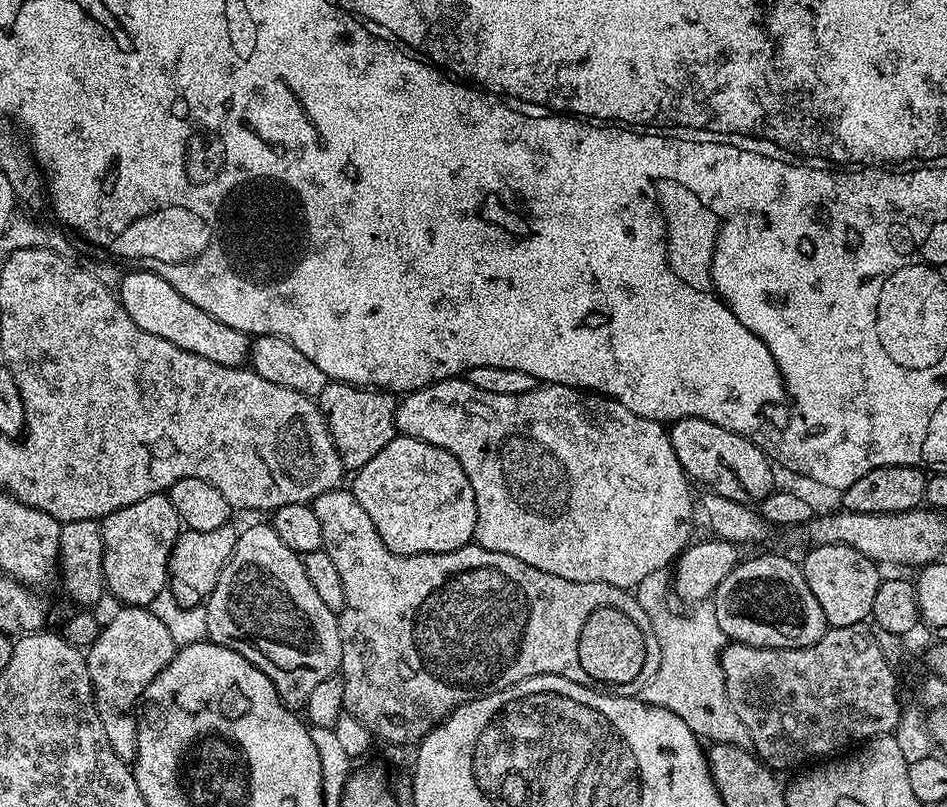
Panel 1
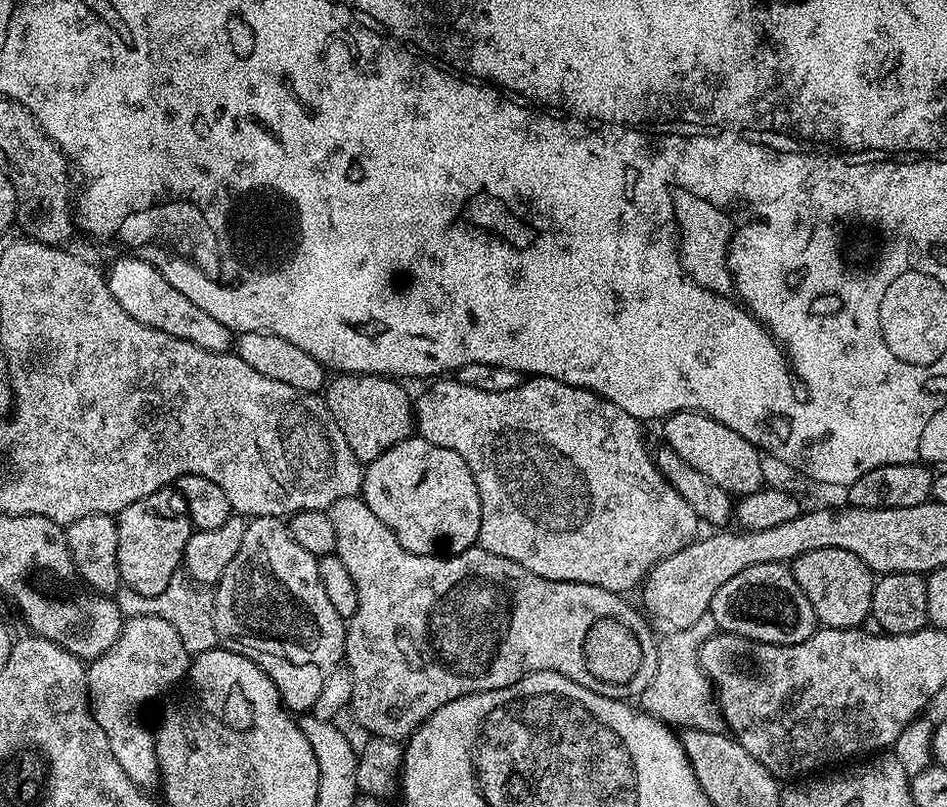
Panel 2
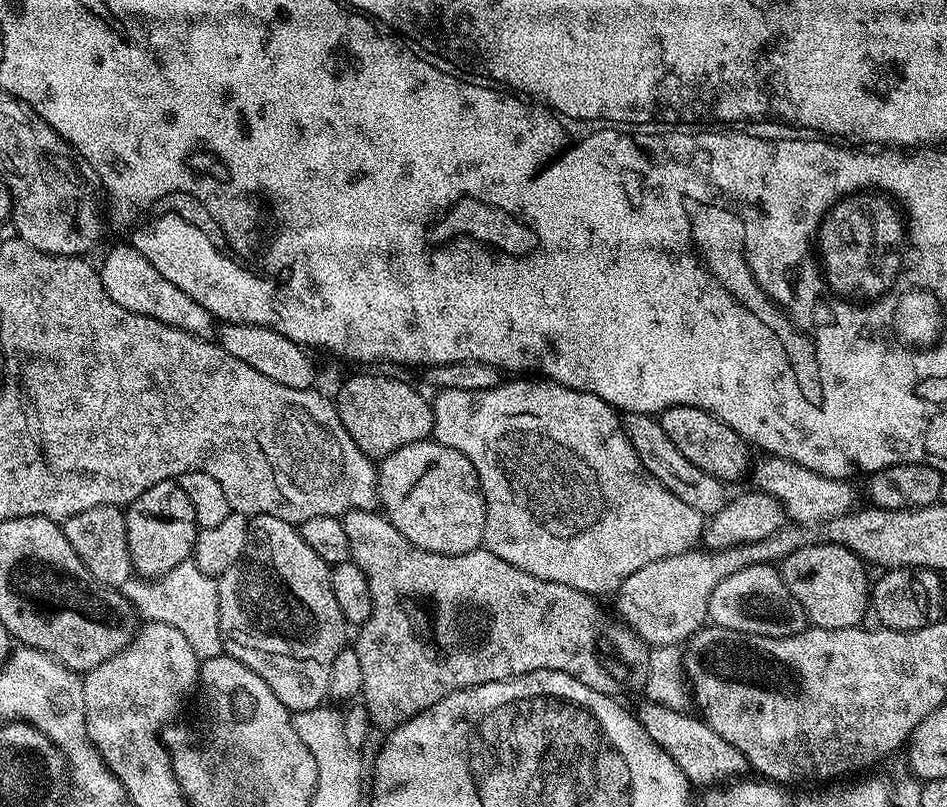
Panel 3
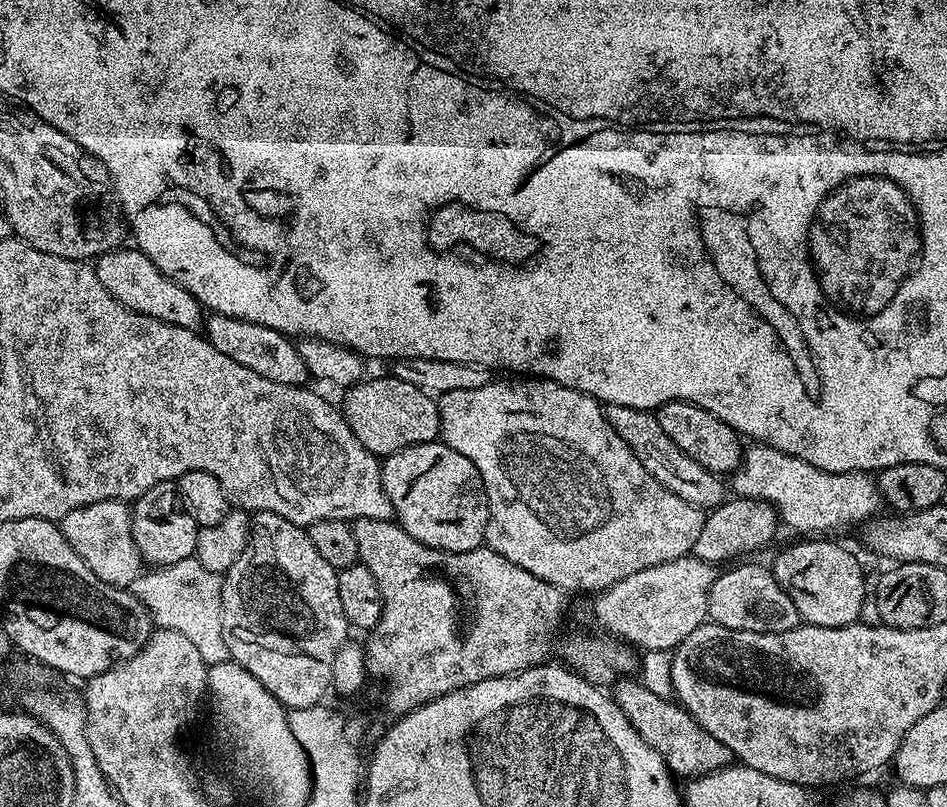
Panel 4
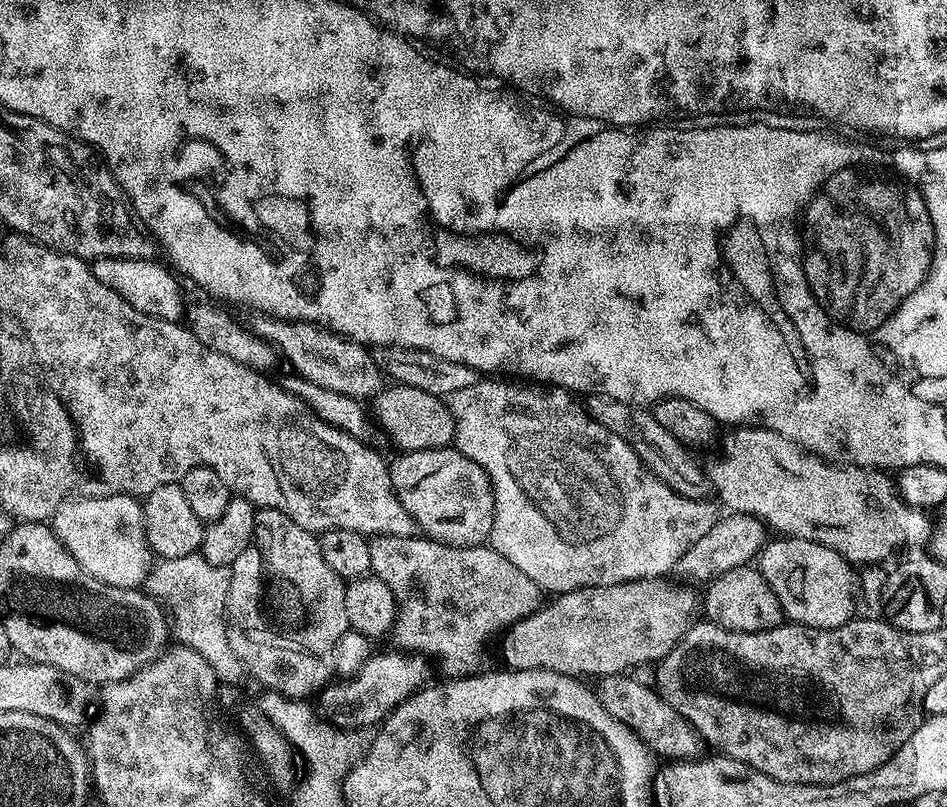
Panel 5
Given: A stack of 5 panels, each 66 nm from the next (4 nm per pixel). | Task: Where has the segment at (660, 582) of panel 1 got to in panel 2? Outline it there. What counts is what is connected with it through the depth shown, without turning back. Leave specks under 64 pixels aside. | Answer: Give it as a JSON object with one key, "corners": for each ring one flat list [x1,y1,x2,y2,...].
{"corners":[[711,615,704,616,694,626,673,631,669,640,661,639,656,654,656,676,638,697,638,704,654,718,677,729,693,728,723,732,726,725,716,703,712,681,700,665,700,648,714,635]]}

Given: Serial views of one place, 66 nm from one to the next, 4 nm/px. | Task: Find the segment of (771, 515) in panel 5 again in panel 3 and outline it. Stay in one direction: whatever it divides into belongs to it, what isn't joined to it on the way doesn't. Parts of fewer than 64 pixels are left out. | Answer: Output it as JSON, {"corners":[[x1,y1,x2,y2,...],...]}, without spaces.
{"corners":[[768,456,757,468,755,465,754,476,755,472,755,487,778,498,784,506,789,521,814,526,831,516,840,516,853,507,851,483,814,474,814,470,806,470,806,466,798,466,777,456]]}

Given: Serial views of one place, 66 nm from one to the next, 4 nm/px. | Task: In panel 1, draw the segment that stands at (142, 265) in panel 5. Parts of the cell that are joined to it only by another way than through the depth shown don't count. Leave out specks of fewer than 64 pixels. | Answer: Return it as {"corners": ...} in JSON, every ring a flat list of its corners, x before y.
{"corners":[[155,270,148,272,127,272,120,277,118,299,120,305,146,330,146,334,158,334,158,338,166,338,166,342,174,342,182,350,190,350,190,354,198,354,202,358,210,358,210,362,218,362,218,366,241,367,250,356,250,337,242,330,234,330,234,326,226,326,226,322,218,322,210,314,198,310,194,302,190,302,174,286,170,286,167,278]]}

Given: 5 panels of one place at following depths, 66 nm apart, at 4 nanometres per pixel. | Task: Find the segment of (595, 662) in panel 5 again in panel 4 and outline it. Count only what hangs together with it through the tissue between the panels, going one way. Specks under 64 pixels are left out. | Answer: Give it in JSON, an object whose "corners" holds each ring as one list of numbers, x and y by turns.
{"corners":[[679,556,676,560,638,570,622,582,604,589,595,597,592,612,607,635,627,642,644,652,668,652,709,619,708,599,718,575,717,565,707,564,697,556]]}

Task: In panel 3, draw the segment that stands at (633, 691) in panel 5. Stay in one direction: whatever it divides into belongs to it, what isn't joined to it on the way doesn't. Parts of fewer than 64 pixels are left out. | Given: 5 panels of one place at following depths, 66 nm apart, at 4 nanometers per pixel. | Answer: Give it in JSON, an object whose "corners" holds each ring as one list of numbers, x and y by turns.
{"corners":[[644,702,640,709,635,709,634,714,640,719,640,724,646,732,670,754,670,758,674,758,678,770,682,770,689,785,697,789,700,787,708,790,713,786,735,781,743,777,740,775,744,771,749,771,747,758,734,746,730,746,730,742,726,742,726,738,722,738,722,734,714,731,699,715,688,716,687,711,675,712,672,708,651,702]]}

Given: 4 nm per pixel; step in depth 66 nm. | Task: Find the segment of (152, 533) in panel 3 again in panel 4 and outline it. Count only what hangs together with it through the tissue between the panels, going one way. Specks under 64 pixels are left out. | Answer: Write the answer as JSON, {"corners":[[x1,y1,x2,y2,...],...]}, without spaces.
{"corners":[[169,482,150,486,146,494,135,500,130,508,132,514,132,533,138,546,138,554,145,565,165,568,174,562,193,559,196,555,196,533,198,525,188,513,179,487]]}

